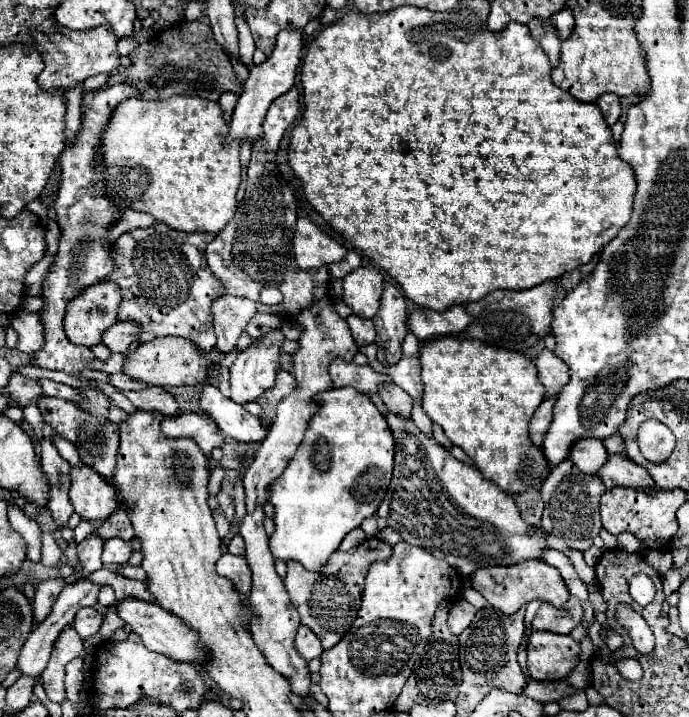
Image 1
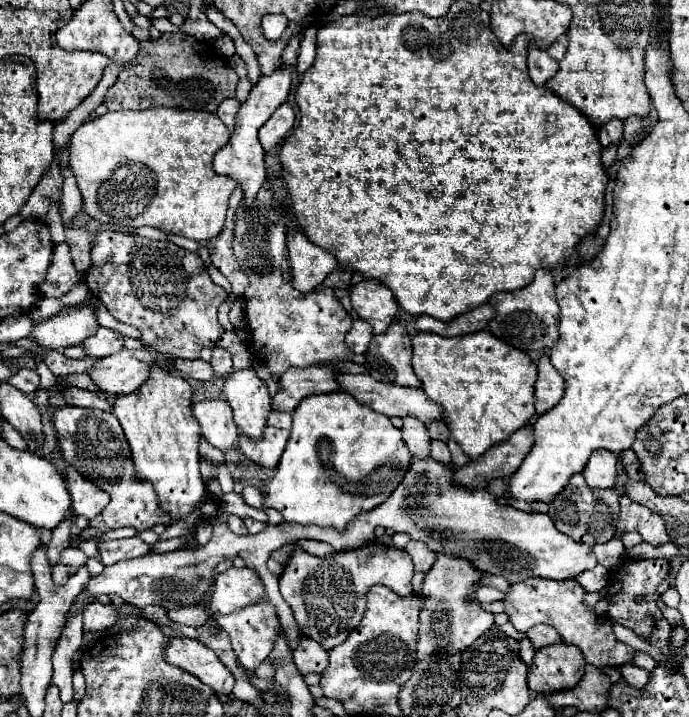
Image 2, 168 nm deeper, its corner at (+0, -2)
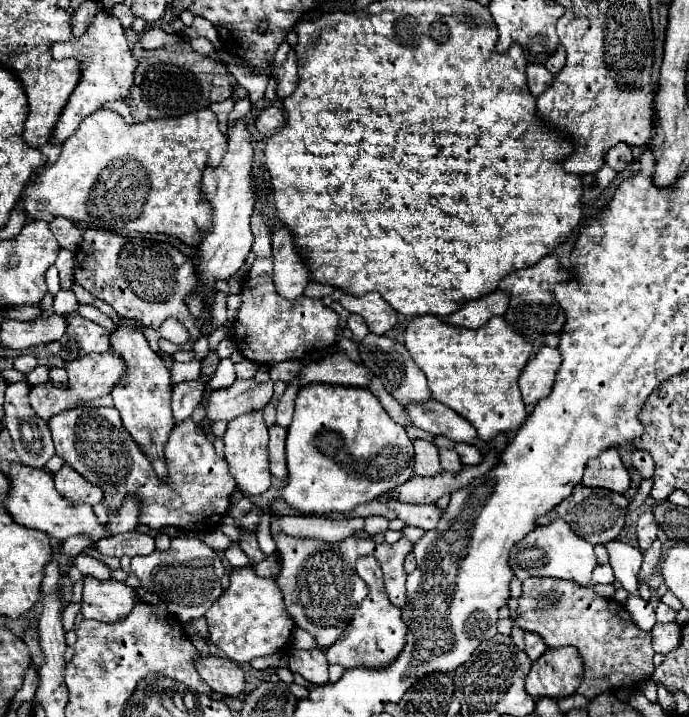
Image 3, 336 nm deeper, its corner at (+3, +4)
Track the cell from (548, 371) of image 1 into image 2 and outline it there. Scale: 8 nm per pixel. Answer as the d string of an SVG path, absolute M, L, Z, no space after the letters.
M542 355L538 361L538 381L536 381L536 413L542 415L552 409L564 397L564 379L550 365L550 357Z

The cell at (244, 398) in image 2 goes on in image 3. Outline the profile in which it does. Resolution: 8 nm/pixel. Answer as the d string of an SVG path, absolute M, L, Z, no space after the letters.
M253 411L249 415L235 417L227 423L227 433L223 437L225 443L225 461L229 465L229 473L235 479L235 487L249 497L261 495L271 487L271 471L269 471L269 453L267 453L267 427L263 423L263 413Z

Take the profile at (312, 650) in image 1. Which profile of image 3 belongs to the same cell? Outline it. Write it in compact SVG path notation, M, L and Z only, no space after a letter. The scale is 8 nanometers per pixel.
M293 649L289 653L289 669L293 673L299 673L307 681L315 685L325 685L329 683L329 673L327 673L327 659L323 649L313 649L313 651L303 651L303 649Z

